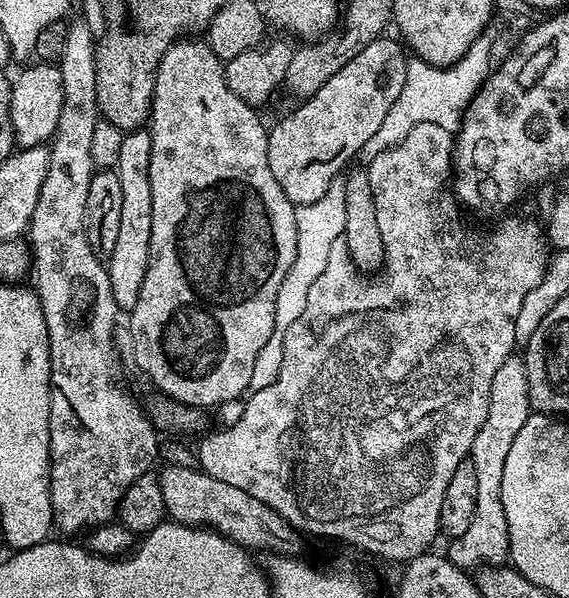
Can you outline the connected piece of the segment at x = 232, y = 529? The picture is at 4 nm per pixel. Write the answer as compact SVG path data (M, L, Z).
M166 464L164 468L159 473L159 480L165 512L178 525L208 527L250 551L274 549L277 555L296 554L293 552L297 549L298 530L287 519L283 519L283 515L267 507L267 503L259 503L255 495L247 495L247 491L231 487L231 483L215 479L199 467Z

